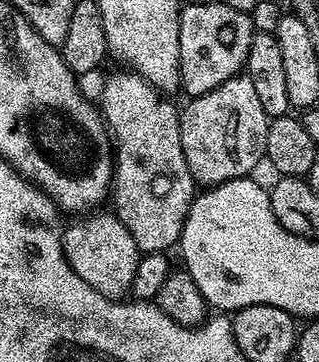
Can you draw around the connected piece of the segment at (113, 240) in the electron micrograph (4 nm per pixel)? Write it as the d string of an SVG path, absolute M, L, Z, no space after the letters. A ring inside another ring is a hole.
M103 212L88 213L75 220L68 230L62 231L63 254L73 272L77 272L81 280L85 280L87 287L106 298L123 300L128 297L133 284L141 251L137 248L133 236L129 236L129 228L125 228L125 224L121 224L121 220L116 218L114 213L99 213Z

